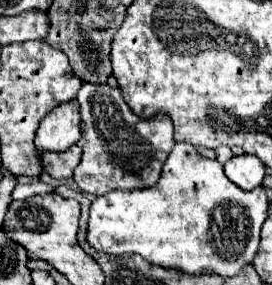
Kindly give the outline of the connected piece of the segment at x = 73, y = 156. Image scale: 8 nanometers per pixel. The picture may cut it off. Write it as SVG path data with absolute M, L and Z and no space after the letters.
M74 145L68 151L44 151L42 155L42 165L44 171L50 173L54 179L70 179L72 171L76 169L76 163L80 163L80 147Z

